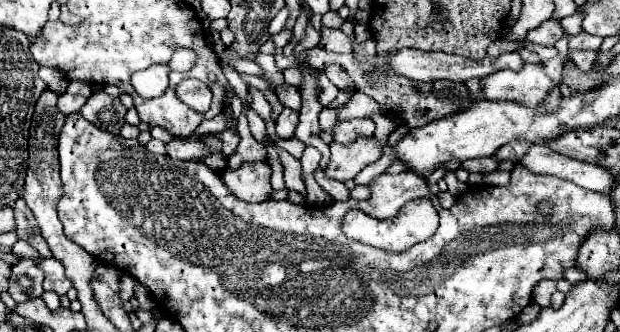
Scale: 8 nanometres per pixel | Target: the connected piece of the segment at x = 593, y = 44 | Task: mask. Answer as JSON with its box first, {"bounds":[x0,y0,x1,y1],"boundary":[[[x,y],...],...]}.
{"bounds":[568,32,602,52],"boundary":[[[580,32],[576,36],[568,36],[570,38],[570,44],[568,48],[574,52],[574,50],[594,50],[598,52],[600,50],[600,44],[602,44],[602,38],[600,36],[592,36],[592,34],[586,34],[586,32]]]}

